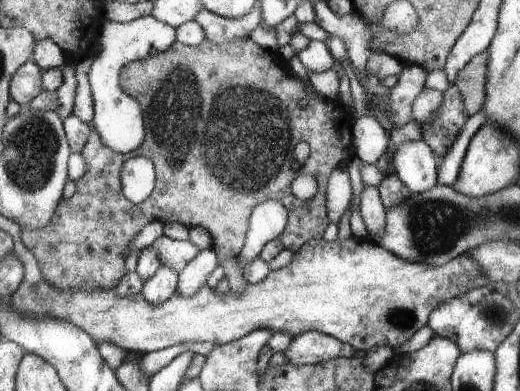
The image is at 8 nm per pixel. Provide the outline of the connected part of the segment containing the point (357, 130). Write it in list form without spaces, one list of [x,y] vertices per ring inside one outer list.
[[[361,116],[355,119],[354,127],[355,147],[354,154],[358,156],[366,164],[374,164],[384,153],[387,152],[390,142],[390,135],[382,128],[382,125],[376,120],[374,116]]]

